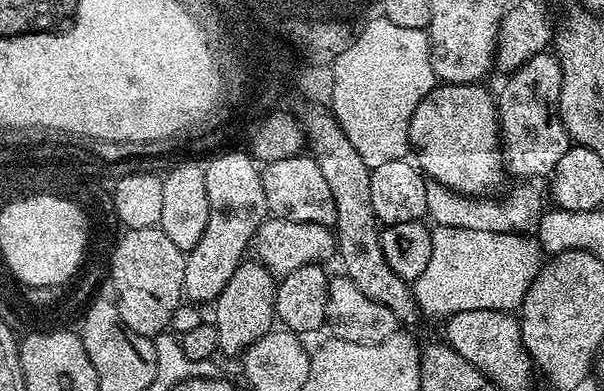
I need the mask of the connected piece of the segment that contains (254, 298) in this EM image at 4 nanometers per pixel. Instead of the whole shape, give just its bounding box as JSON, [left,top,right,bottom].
[214,259,277,355]

